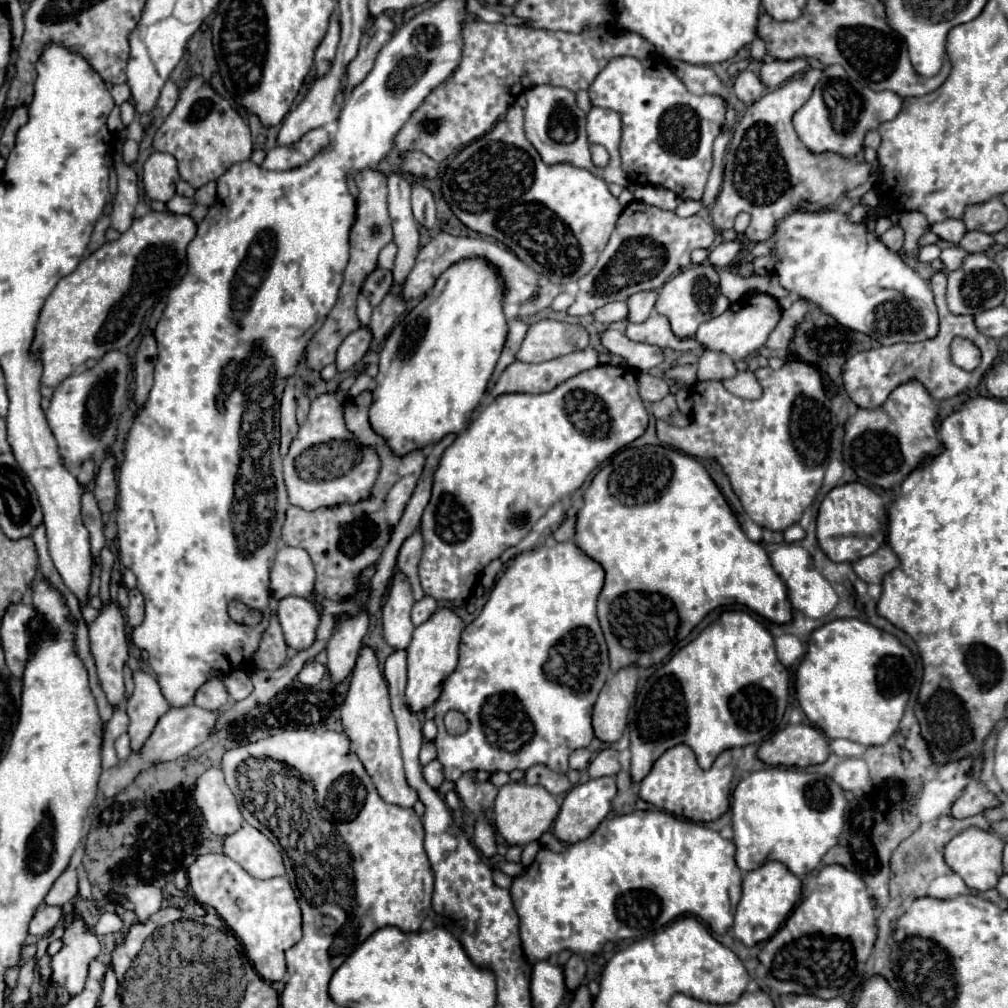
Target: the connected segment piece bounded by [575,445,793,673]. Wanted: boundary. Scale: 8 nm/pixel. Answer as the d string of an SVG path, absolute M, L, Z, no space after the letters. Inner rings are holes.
M645 445L645 447L627 447L621 449L619 453L615 453L611 457L611 461L593 477L591 485L587 487L585 495L583 495L583 507L577 513L577 523L575 523L575 543L577 547L589 555L591 559L595 559L603 569L605 569L605 585L601 589L599 595L599 605L597 605L597 617L609 647L609 661L611 661L611 671L617 673L623 667L629 665L639 665L639 667L651 667L655 663L661 663L665 657L669 657L673 653L673 649L677 647L679 641L683 641L691 629L715 607L721 605L729 605L729 603L739 603L739 605L747 605L751 611L759 613L761 617L773 621L773 623L787 623L791 621L791 603L787 599L787 587L785 583L779 579L779 575L773 571L771 561L765 553L765 549L759 543L753 543L747 539L747 535L741 531L733 511L729 509L725 497L721 495L721 491L717 489L717 485L713 483L713 479L709 477L707 469L691 455L673 451L669 447L663 445Z

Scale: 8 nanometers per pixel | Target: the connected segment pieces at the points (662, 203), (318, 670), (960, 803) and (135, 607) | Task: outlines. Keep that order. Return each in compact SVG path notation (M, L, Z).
M655 185L637 187L635 189L635 199L643 201L647 205L655 205L663 211L675 211L677 205L681 203L681 199L677 195L673 195L673 191L667 191L665 187L655 187Z
M311 661L301 669L299 681L303 685L315 685L315 683L319 683L323 679L323 675L325 675L325 667L321 663L317 663L317 661Z
M975 779L965 787L963 795L955 801L953 817L957 817L957 819L971 817L971 815L977 815L977 813L981 813L989 807L995 807L995 805L999 805L995 795L991 791L987 791L987 787L981 779Z
M131 589L131 591L129 591L127 621L129 621L133 627L137 627L137 625L141 625L143 617L145 617L145 609L143 609L143 597L141 597L141 593L139 593L137 589Z

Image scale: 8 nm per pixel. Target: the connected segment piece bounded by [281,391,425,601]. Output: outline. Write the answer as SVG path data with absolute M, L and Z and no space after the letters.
M365 391L359 397L347 399L343 405L343 417L347 429L359 439L359 443L367 443L367 447L375 447L379 461L381 461L381 471L379 477L371 489L371 495L367 499L361 499L357 503L343 503L335 507L321 507L315 511L303 511L301 507L289 507L287 509L287 519L283 525L283 543L291 547L301 547L309 553L313 565L315 565L315 591L327 599L341 601L351 595L355 595L361 587L361 573L375 565L387 547L391 539L391 531L397 525L397 521L403 515L403 509L415 489L417 483L405 483L405 493L389 495L389 491L397 485L399 481L399 467L401 467L401 479L403 477L415 477L423 473L423 463L425 457L421 451L413 451L405 457L395 457L383 437L375 435L369 421L367 421L367 411L371 405L371 393Z

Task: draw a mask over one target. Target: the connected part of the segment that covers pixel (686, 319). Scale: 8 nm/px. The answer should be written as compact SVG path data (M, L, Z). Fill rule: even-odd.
M701 263L701 265L691 265L689 269L677 273L673 279L669 279L661 289L659 289L659 299L655 303L655 309L665 315L671 323L671 329L677 337L693 337L697 327L709 319L719 317L727 307L731 307L733 301L729 301L719 287L719 273L711 263Z

